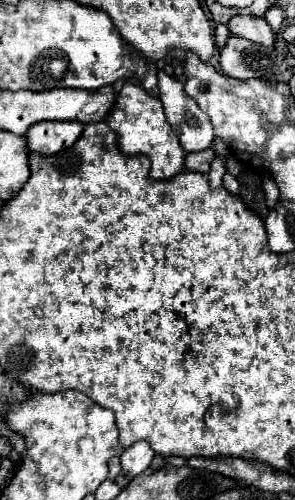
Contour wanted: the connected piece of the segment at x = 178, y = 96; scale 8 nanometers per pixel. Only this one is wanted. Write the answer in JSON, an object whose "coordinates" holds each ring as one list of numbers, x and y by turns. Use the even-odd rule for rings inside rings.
{"coordinates":[[159,70,157,76,159,76,159,100,163,102,167,122,177,132,183,150,199,152,209,148,215,138,209,116,195,104,191,96,187,96,179,80,173,80,163,70]]}

